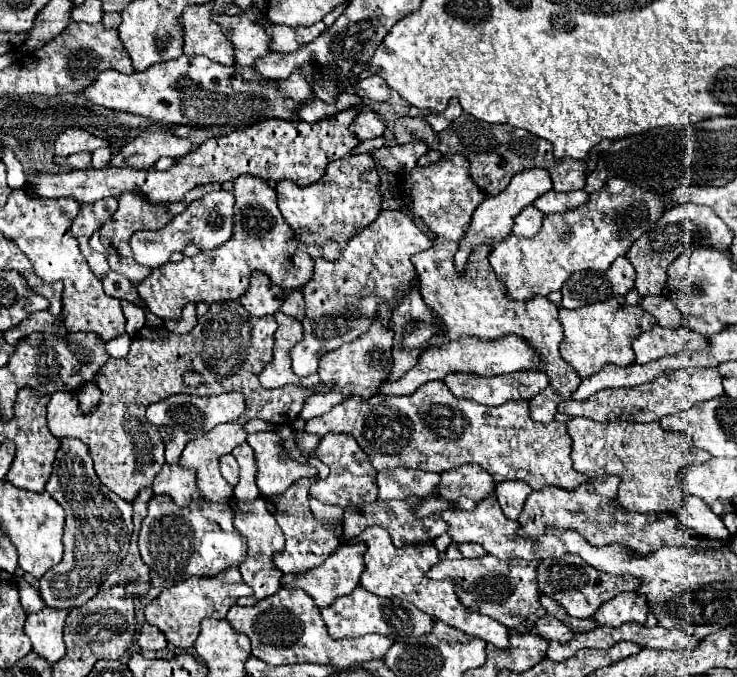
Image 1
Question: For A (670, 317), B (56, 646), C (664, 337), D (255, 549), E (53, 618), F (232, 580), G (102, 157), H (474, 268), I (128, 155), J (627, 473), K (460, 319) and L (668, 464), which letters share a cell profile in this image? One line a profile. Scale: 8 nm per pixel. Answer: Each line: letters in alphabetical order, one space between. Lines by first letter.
A
B E
C
D
F
G
H K
I
J L

